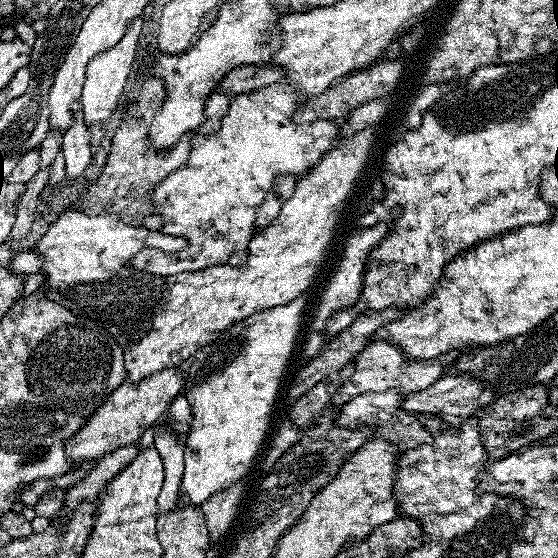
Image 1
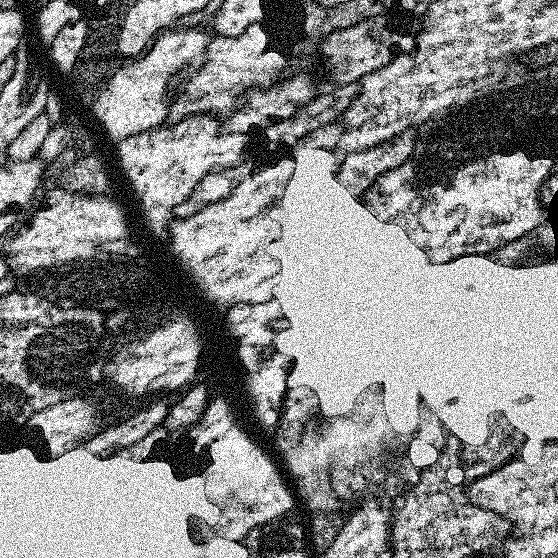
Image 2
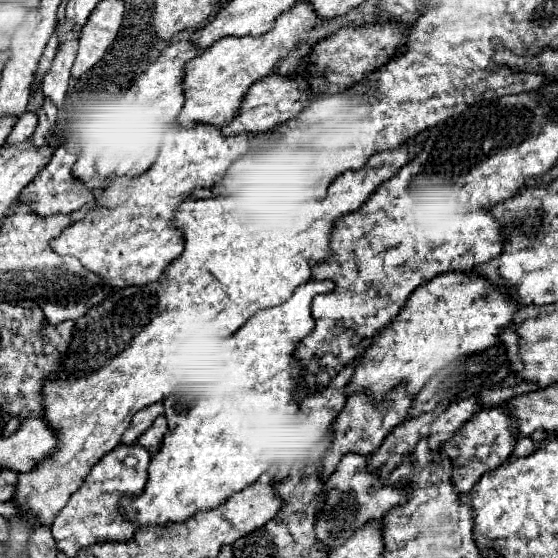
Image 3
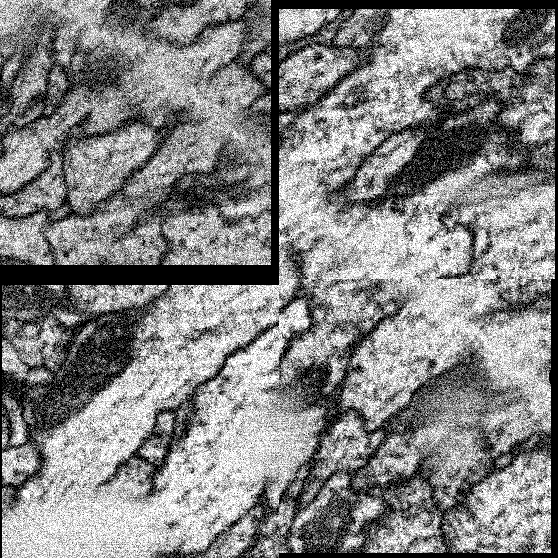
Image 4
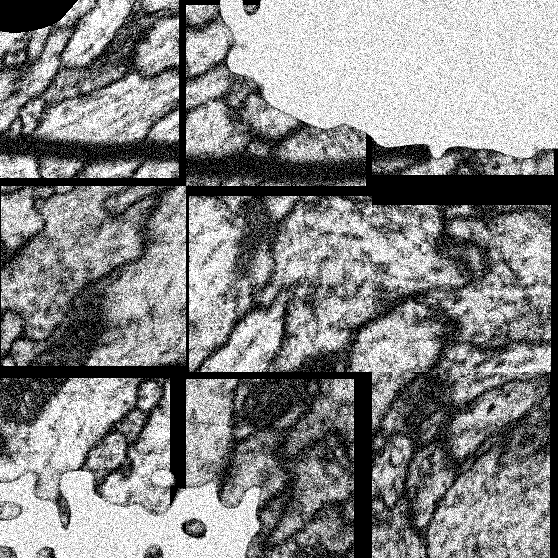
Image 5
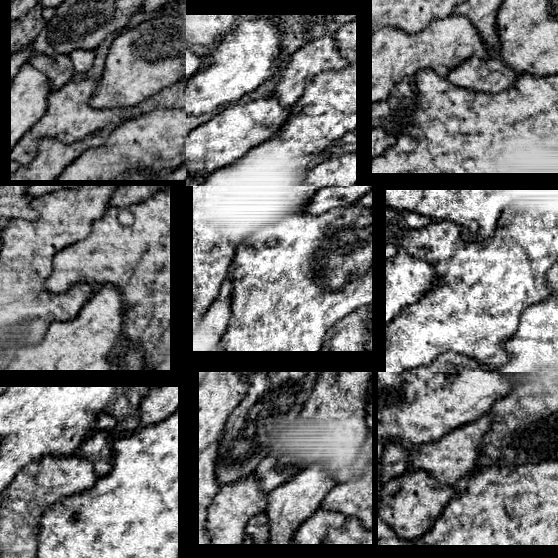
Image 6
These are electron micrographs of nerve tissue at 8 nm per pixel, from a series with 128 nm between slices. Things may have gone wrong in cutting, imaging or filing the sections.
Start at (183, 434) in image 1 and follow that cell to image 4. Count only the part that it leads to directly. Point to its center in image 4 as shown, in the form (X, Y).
(154, 449)

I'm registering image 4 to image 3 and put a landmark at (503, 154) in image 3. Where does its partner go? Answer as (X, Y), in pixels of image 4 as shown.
(492, 156)

